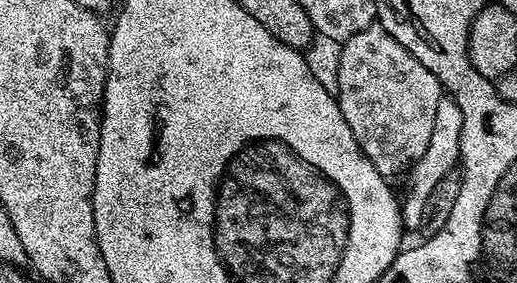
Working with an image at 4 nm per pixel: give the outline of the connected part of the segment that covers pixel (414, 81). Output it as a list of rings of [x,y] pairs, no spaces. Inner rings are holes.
[[[375,24],[364,28],[364,32],[356,32],[356,36],[347,38],[342,43],[342,51],[340,52],[340,68],[339,68],[339,92],[338,110],[344,112],[344,120],[348,122],[348,128],[352,132],[352,136],[356,140],[356,144],[360,144],[360,148],[364,152],[364,156],[368,156],[368,160],[372,160],[372,164],[376,168],[376,172],[380,172],[387,180],[393,179],[393,174],[409,171],[410,167],[424,156],[424,151],[428,148],[428,143],[432,140],[432,127],[436,121],[436,108],[440,105],[440,100],[444,97],[442,85],[436,80],[436,76],[432,76],[432,72],[428,72],[426,63],[422,62],[416,56],[412,56],[412,52],[408,52],[408,48],[404,48],[404,44],[400,44],[394,39],[381,24]]]

